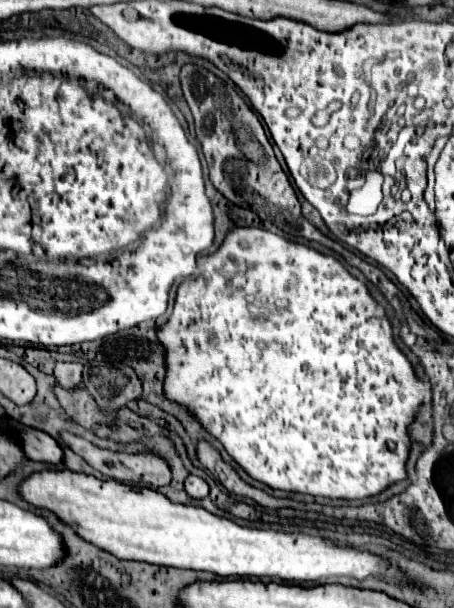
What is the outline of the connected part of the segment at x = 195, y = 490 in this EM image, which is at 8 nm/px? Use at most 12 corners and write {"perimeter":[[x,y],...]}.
{"perimeter":[[188,476],[184,482],[192,498],[208,496],[208,484],[200,476]]}

